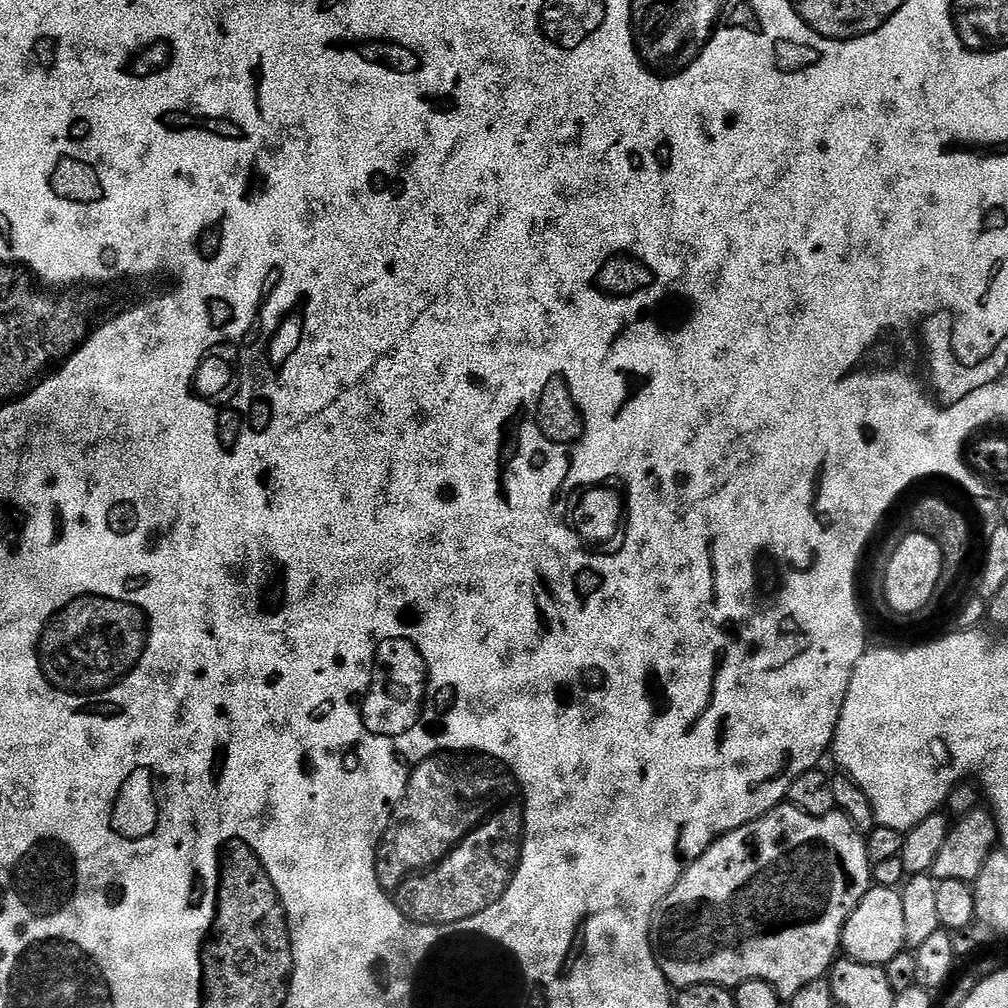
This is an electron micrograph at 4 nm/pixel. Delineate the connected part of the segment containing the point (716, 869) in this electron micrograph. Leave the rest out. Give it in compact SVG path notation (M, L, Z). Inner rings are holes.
M785 802L777 808L771 808L764 816L751 820L746 826L742 826L733 832L727 832L720 836L706 849L706 851L685 868L682 878L670 890L670 894L656 908L652 916L650 926L650 942L652 953L656 959L656 965L660 967L660 973L673 989L689 988L699 984L713 984L723 988L736 989L742 982L761 980L769 988L773 988L781 998L790 998L802 990L802 986L810 986L810 982L822 980L827 977L828 970L838 958L842 945L840 939L844 933L846 922L850 914L862 902L862 898L873 887L872 878L873 863L868 857L868 842L865 833L858 831L850 822L846 813L839 810L826 814L825 816L811 816L802 814L802 810L793 808Z

